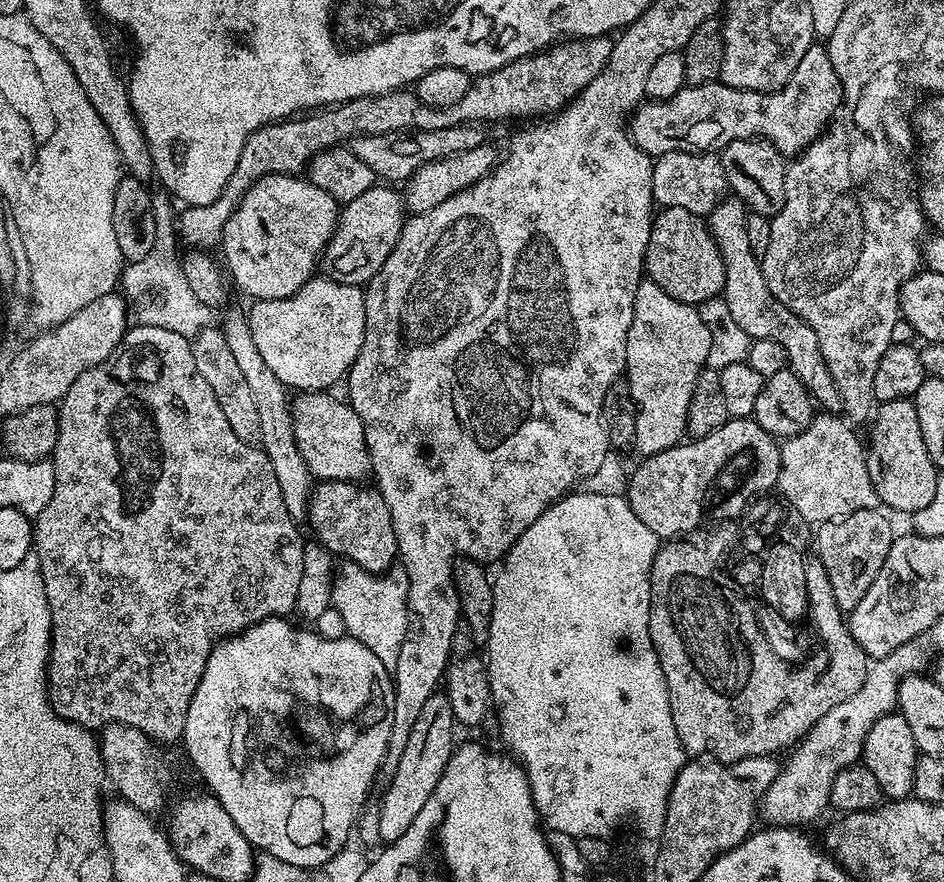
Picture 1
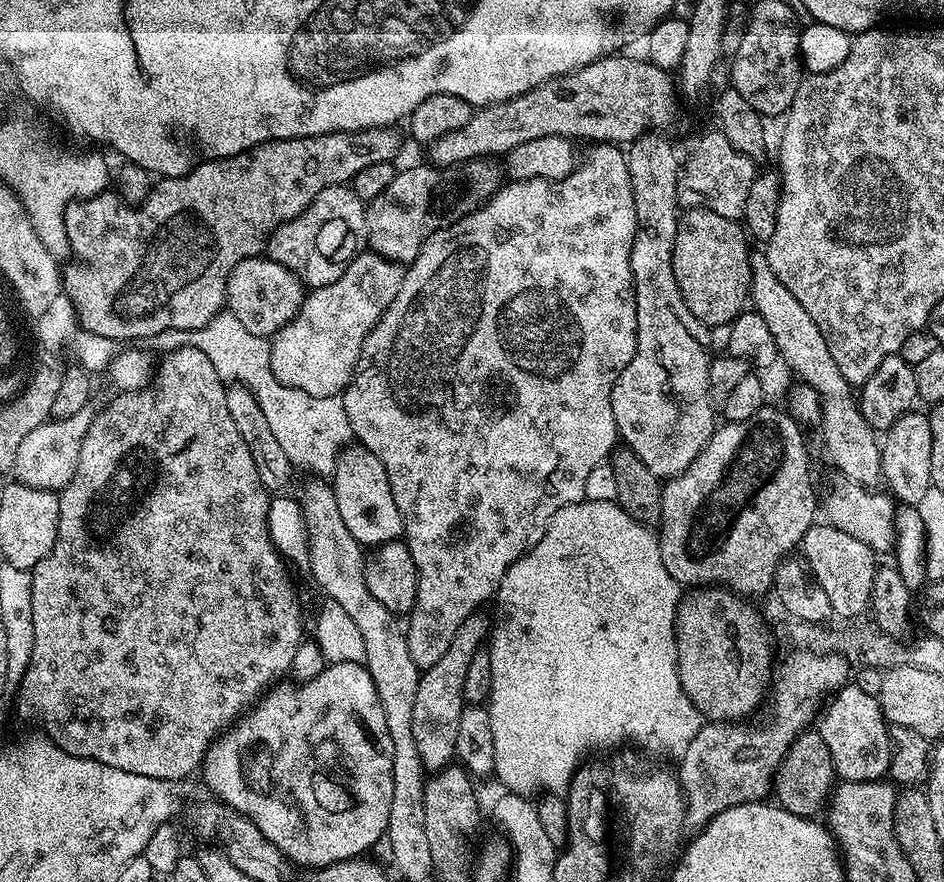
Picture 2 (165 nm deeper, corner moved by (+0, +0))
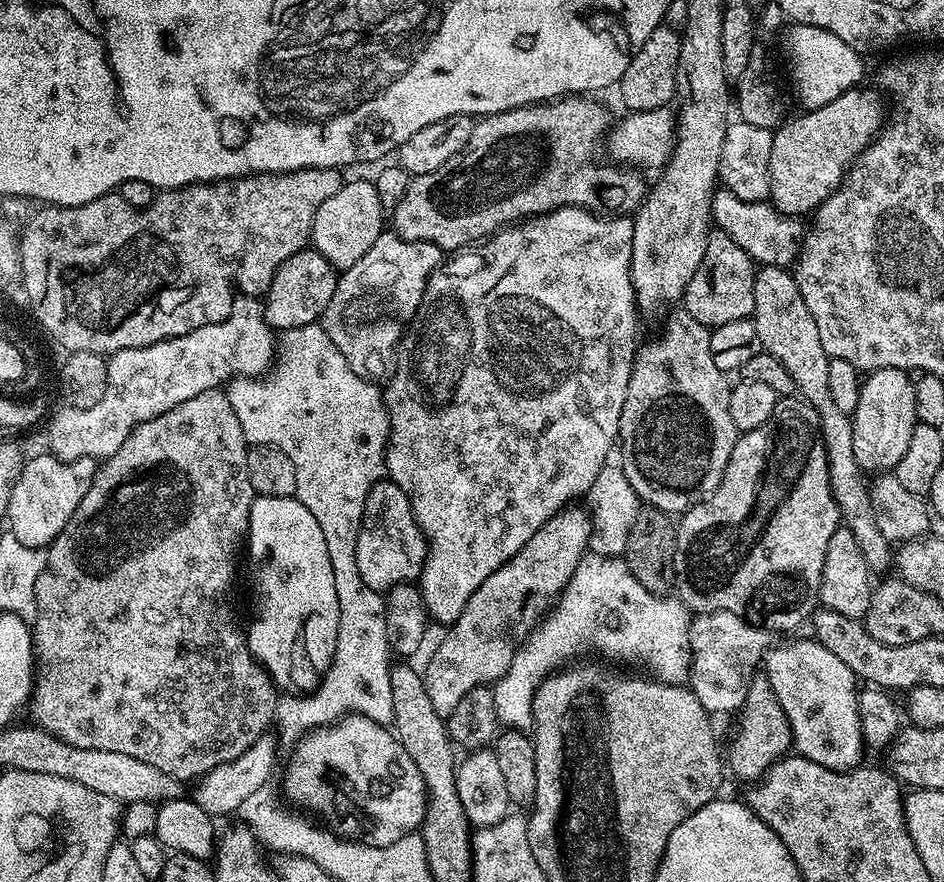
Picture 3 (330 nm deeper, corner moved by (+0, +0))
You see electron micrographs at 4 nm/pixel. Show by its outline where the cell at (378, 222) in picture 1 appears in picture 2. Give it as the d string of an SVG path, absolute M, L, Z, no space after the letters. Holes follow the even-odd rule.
M492 158L464 160L461 164L433 166L425 162L417 168L397 171L394 182L367 205L368 244L386 260L407 266L420 248L438 230L449 228L478 210L502 187L502 168Z

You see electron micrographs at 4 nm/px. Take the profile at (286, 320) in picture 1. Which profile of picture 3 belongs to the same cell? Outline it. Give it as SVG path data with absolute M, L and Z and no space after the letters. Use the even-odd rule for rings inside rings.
M385 230L354 266L339 273L334 298L326 306L322 323L355 372L369 378L389 375L406 326L419 313L426 282L440 263L442 250L438 246L407 240Z

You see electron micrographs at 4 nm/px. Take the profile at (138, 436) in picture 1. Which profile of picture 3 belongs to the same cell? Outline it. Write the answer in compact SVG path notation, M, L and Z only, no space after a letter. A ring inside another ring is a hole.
M211 388L186 402L182 402L178 406L174 406L170 410L166 410L166 414L158 414L158 418L150 418L146 422L142 422L137 428L133 428L132 433L122 442L122 446L118 446L116 453L107 457L97 467L94 482L90 486L90 490L86 490L86 498L82 498L82 502L78 502L78 510L74 510L74 518L70 518L70 522L66 522L62 534L58 534L58 538L48 545L46 549L48 561L36 583L36 618L32 628L32 647L35 660L34 683L32 686L32 698L26 705L27 711L29 713L32 711L31 723L35 727L44 728L51 736L57 736L62 742L66 742L70 746L78 746L82 750L110 750L118 754L130 754L130 758L138 758L150 766L170 774L175 780L181 782L203 778L218 766L222 766L231 760L236 760L250 746L254 746L254 742L259 736L263 736L269 731L270 725L274 720L278 689L272 683L272 678L268 675L266 669L258 663L252 651L248 649L248 637L245 629L236 625L236 616L232 613L231 602L228 601L228 595L232 592L232 583L236 580L236 559L242 556L242 549L246 544L248 523L250 522L250 506L254 499L250 474L248 473L249 447L248 441L245 440L242 434L242 426L238 426L238 414L234 414L234 406L230 406L227 391L220 388Z

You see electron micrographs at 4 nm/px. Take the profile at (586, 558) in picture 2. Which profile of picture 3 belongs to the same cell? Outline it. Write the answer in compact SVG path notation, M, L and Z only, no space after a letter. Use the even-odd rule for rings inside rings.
M595 554L585 555L580 561L580 565L574 570L574 574L570 578L570 582L565 586L563 592L560 593L554 607L541 619L540 623L535 625L528 633L528 639L521 643L514 654L514 662L510 662L510 670L506 670L506 674L495 681L492 693L494 694L494 706L496 707L496 718L501 725L508 726L513 722L515 727L521 730L532 728L532 703L534 702L534 694L536 688L546 677L551 676L553 672L565 667L566 662L571 656L580 656L583 652L601 652L604 656L613 656L616 660L637 660L640 664L645 664L649 668L651 675L657 680L662 680L666 684L682 684L689 683L689 672L691 670L691 642L690 628L693 619L693 613L687 604L679 598L673 598L668 594L657 594L646 590L646 586L642 586L642 582L638 578L634 578L634 574L630 570L630 566L620 556L597 556Z

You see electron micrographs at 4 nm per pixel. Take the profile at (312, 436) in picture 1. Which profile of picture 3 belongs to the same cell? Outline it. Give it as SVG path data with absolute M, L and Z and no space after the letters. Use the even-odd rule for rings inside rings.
M392 479L379 480L370 490L364 507L364 522L358 530L357 562L361 581L366 582L370 590L381 594L387 593L388 589L399 584L410 584L420 579L420 571L428 557L428 543L424 541L422 530L412 513L412 507L408 496Z

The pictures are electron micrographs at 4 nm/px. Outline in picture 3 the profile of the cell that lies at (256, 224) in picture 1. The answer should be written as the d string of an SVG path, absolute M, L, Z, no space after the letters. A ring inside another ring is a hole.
M349 179L338 190L338 194L326 198L322 206L318 206L318 214L314 214L312 223L312 234L310 244L315 251L322 253L328 261L332 263L333 268L343 270L354 266L380 233L386 228L386 210L382 202L378 202L378 190L371 179L352 180Z

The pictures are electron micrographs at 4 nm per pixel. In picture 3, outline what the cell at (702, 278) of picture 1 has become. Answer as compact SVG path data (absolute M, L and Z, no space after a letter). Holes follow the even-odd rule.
M713 231L706 242L706 254L694 276L686 286L682 297L683 311L689 312L699 324L711 330L726 326L726 322L738 322L751 317L754 306L754 278L757 265L725 232Z

